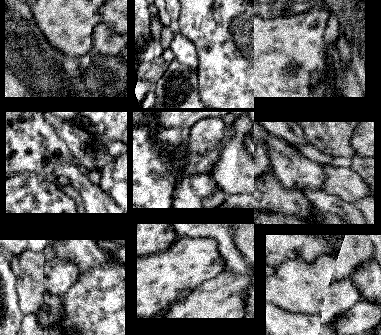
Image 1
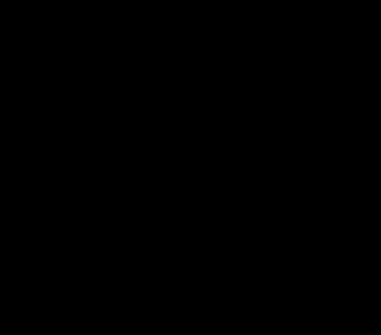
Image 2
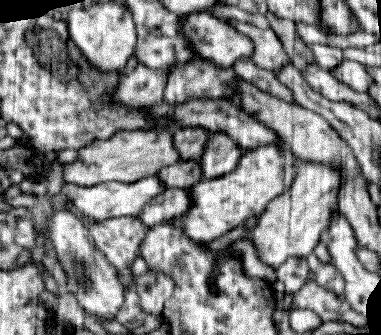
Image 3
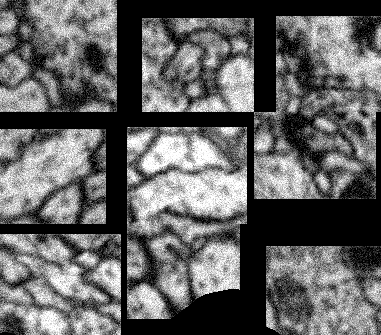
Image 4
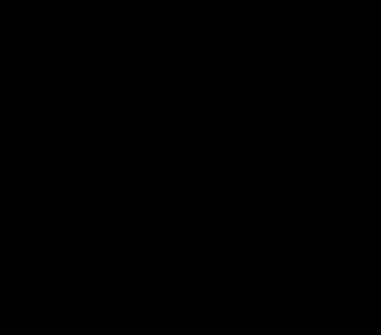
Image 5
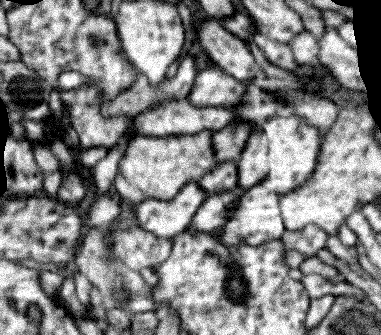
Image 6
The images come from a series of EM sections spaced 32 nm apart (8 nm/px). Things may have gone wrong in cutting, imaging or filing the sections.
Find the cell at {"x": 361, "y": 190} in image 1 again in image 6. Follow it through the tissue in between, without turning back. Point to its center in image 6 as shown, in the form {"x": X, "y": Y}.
{"x": 276, "y": 21}

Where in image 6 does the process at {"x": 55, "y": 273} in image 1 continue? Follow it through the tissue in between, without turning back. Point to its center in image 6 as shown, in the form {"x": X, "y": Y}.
{"x": 169, "y": 326}

